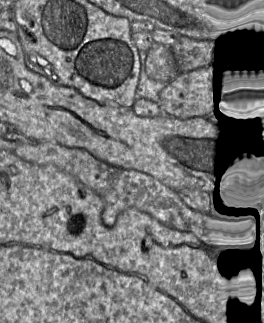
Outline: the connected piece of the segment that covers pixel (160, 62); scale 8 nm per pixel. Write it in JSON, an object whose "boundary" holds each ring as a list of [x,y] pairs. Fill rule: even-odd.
{"boundary":[[[155,41],[146,52],[144,69],[149,78],[165,83],[179,73],[171,47]]]}

